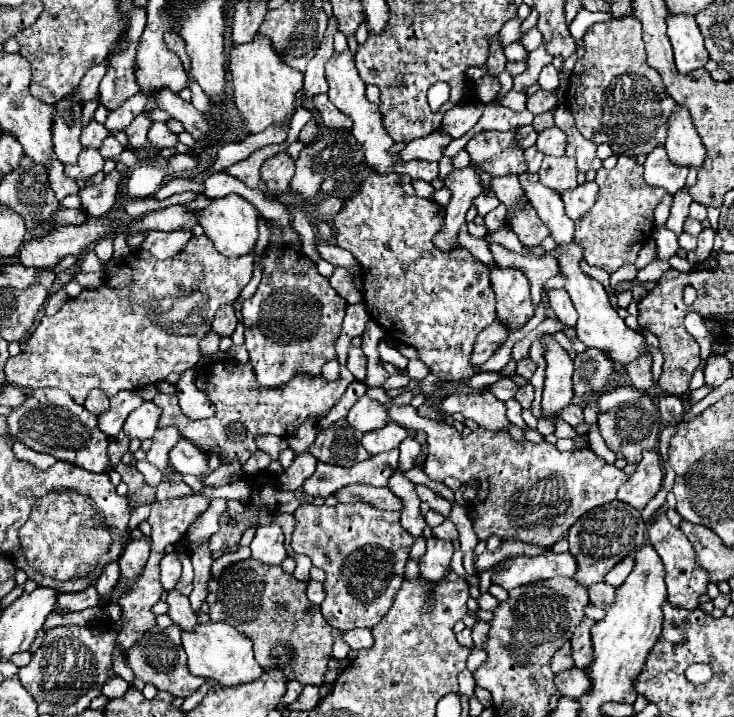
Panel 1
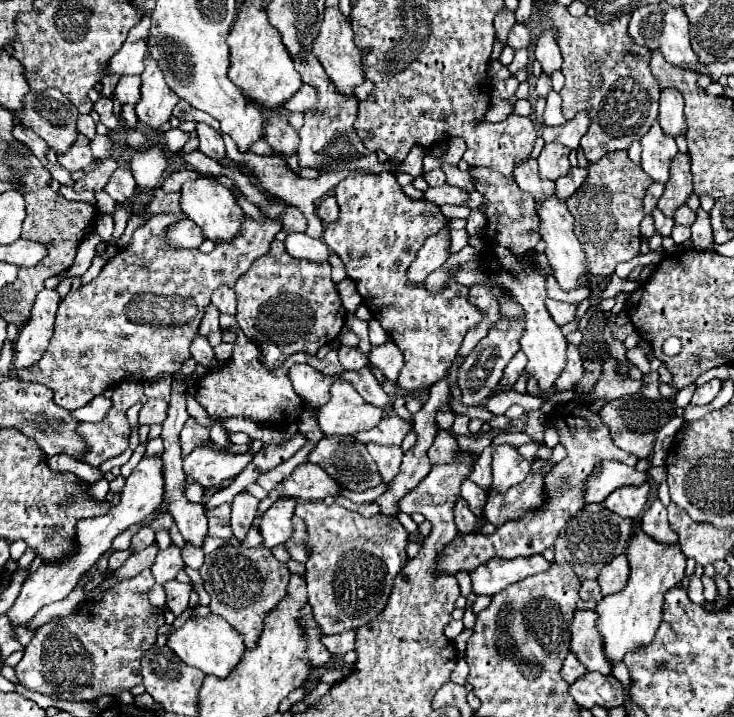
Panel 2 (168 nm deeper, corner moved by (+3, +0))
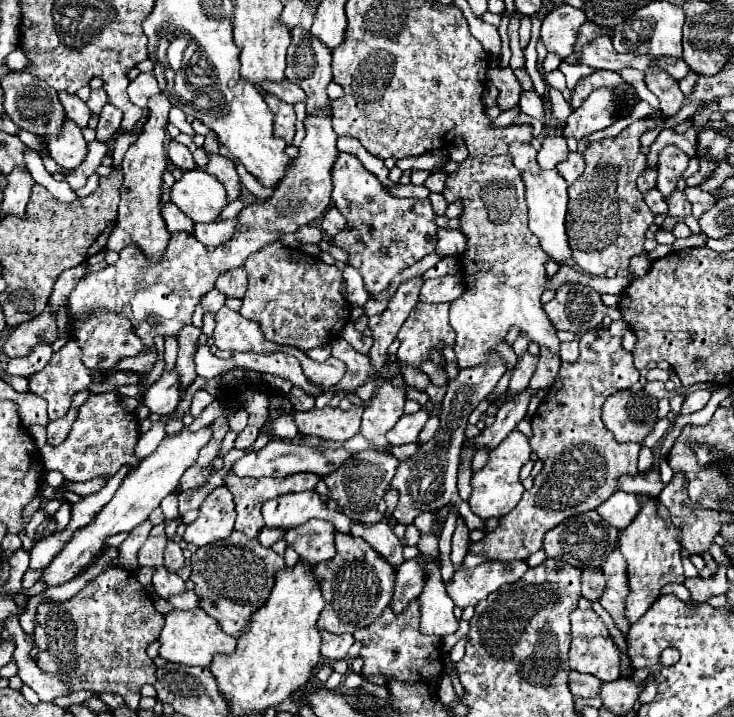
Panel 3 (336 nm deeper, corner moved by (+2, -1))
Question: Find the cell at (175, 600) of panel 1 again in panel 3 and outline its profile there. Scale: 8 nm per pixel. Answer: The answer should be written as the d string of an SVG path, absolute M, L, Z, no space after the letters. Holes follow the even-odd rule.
M164 566L154 568L154 578L152 578L152 586L156 590L156 594L160 598L168 598L170 594L180 594L184 592L184 580L180 580L174 572L164 570Z

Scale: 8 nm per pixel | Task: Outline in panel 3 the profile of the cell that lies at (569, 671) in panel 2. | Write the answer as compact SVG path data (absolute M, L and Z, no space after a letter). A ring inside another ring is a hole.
M570 672L568 676L568 686L574 696L580 698L594 698L598 696L598 690L602 686L600 680L596 680L592 674L580 674L580 672Z

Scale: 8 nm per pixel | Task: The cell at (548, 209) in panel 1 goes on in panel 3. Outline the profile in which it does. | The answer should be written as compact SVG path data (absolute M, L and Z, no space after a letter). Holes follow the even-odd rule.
M512 142L510 144L510 154L514 158L514 166L524 172L524 170L530 170L532 174L540 172L540 166L536 162L536 148L530 144L530 142Z

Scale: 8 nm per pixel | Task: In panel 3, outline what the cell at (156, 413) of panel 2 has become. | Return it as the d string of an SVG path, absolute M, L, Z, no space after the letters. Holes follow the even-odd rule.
M176 368L170 372L162 372L162 376L148 388L144 404L150 408L152 414L166 416L176 410L180 402L178 394L178 372Z

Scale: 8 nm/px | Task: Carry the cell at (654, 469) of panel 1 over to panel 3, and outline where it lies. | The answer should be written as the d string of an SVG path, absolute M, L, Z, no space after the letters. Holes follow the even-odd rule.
M616 492L604 504L600 504L596 508L596 512L602 516L602 520L618 530L626 528L634 520L638 510L640 510L638 498L628 492Z

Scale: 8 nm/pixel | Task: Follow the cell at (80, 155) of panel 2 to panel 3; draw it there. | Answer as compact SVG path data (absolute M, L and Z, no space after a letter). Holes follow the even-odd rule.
M66 118L66 122L62 124L62 132L44 140L48 144L50 156L56 160L58 166L72 170L82 164L86 156L86 140L82 136L82 130L76 126L76 122L70 122Z

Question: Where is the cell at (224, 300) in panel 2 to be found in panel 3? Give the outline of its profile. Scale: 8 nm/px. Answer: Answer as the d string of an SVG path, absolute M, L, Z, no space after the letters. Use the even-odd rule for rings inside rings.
M240 266L238 270L228 270L226 274L220 274L216 280L216 288L228 298L242 298L246 292L246 284L248 284L248 274L244 266Z

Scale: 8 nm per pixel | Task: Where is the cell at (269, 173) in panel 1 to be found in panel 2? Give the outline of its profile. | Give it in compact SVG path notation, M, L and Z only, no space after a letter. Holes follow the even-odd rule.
M279 115L269 117L267 129L265 129L265 139L281 157L291 157L297 153L299 135L289 127L285 117L279 117Z

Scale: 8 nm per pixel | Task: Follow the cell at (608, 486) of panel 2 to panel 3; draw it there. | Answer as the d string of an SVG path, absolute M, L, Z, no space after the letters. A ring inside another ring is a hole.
M656 468L636 474L634 478L620 478L620 490L624 492L632 492L632 494L640 494L640 496L650 496L650 498L658 498L660 492L664 488L664 482L660 480L660 472Z

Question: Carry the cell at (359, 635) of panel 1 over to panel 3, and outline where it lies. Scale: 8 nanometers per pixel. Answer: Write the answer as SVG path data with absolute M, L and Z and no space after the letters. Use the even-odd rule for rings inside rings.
M322 632L322 656L330 662L334 660L344 660L348 656L348 648L352 646L354 638L352 634L332 634L332 632Z

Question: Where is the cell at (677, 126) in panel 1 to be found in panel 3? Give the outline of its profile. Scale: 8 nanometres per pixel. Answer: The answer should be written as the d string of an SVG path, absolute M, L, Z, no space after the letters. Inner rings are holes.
M650 68L650 70L646 72L646 86L658 96L658 100L660 100L660 110L662 110L666 116L674 116L674 114L682 108L684 94L680 92L678 82L676 82L672 76L668 76L664 70Z

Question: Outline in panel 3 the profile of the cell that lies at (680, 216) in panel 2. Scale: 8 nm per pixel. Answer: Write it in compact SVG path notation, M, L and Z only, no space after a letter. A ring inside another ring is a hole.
M674 190L674 194L670 194L670 198L666 198L668 202L668 216L690 216L690 202L686 200L684 192Z

